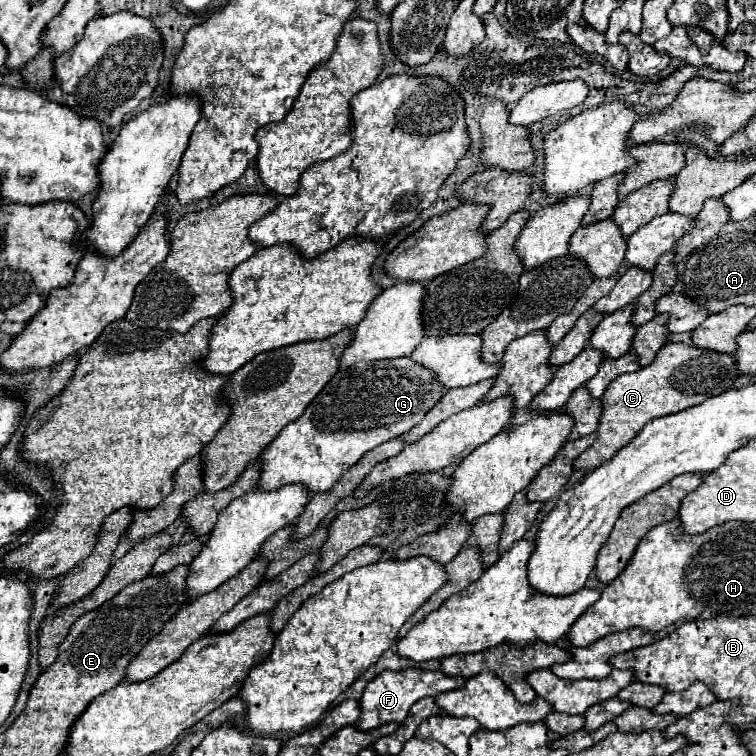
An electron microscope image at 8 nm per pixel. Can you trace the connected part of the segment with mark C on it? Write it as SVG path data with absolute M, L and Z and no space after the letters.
M681 342L665 344L657 352L653 364L639 368L633 374L621 374L607 386L601 398L603 412L595 444L575 460L573 468L575 470L597 468L599 464L607 462L619 448L623 448L643 428L645 422L659 416L681 412L685 408L705 402L711 396L731 390L735 388L739 376L741 374L735 372L735 358L729 354L719 354Z

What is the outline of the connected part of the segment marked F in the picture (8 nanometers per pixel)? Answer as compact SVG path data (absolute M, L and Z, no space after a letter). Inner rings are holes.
M407 668L407 670L399 670L399 672L385 670L367 684L363 698L359 702L361 716L355 722L355 728L359 728L361 732L367 732L367 730L373 730L377 726L385 724L385 722L403 722L409 714L409 708L417 700L421 700L425 696L435 698L447 690L463 688L463 684L465 684L463 676L447 676L439 670L419 670L419 668Z

